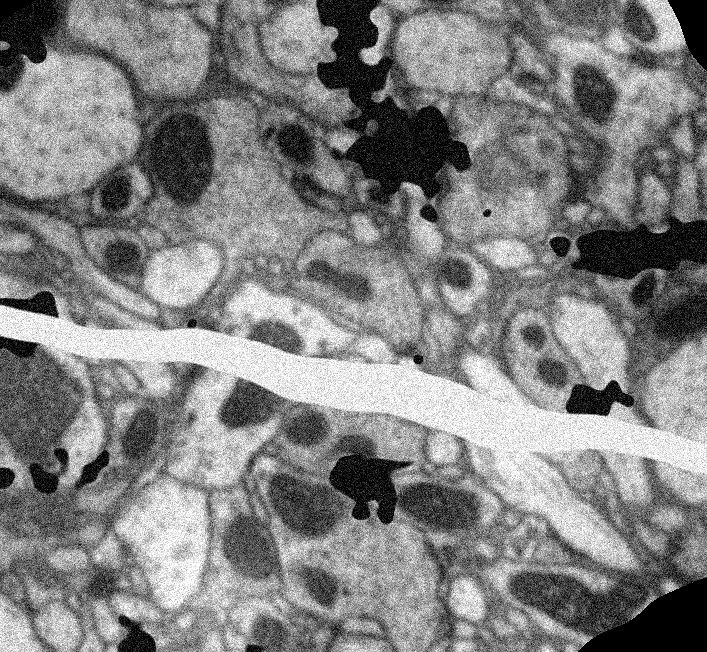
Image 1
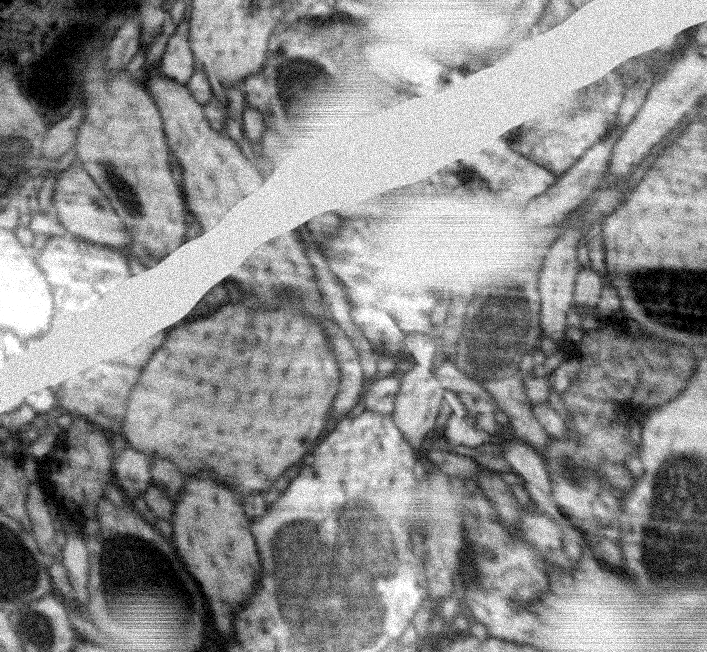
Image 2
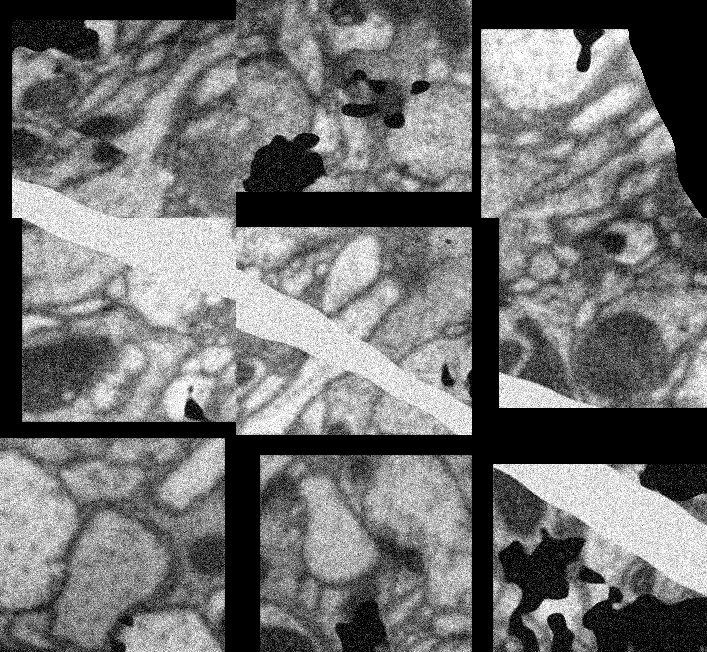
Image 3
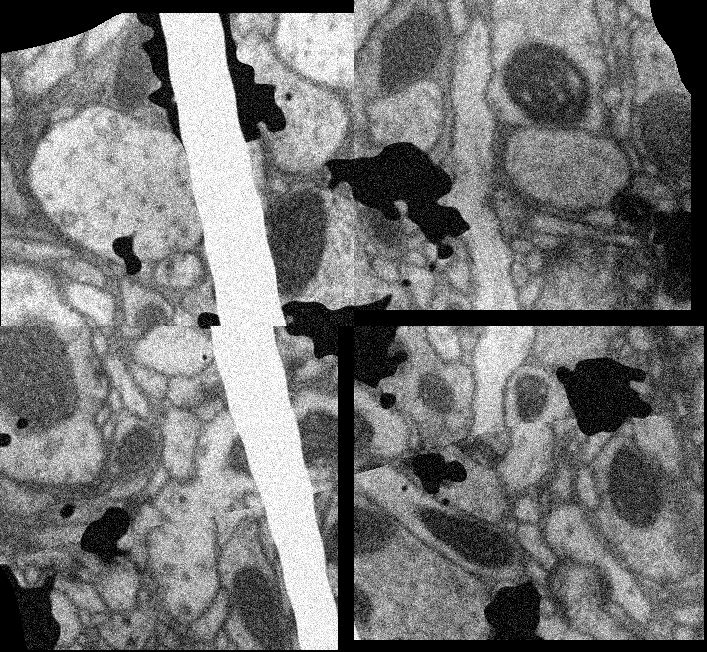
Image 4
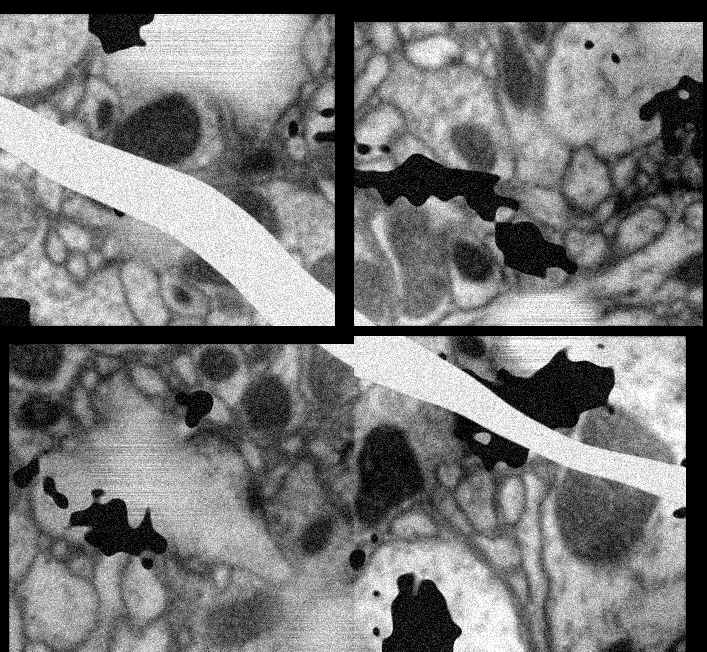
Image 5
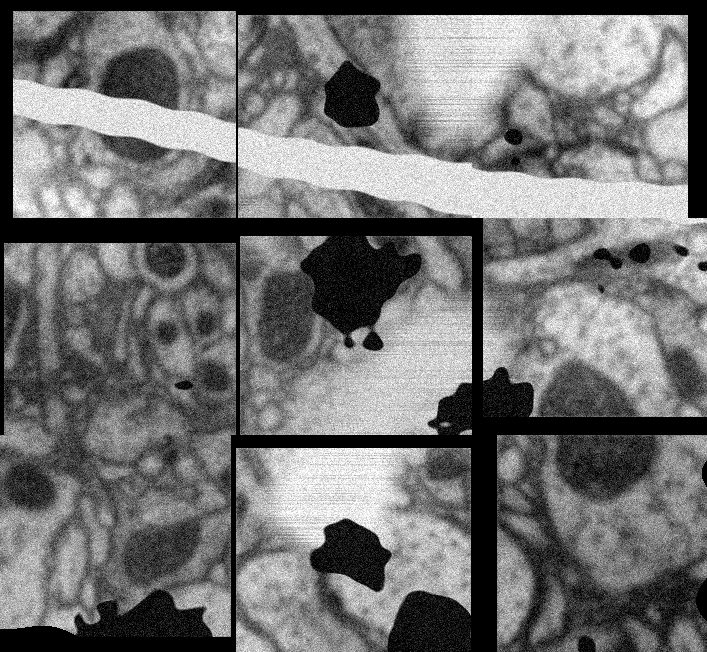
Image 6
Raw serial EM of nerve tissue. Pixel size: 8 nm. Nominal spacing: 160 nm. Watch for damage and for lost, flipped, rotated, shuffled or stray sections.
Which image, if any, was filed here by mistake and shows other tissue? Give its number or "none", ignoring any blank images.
2

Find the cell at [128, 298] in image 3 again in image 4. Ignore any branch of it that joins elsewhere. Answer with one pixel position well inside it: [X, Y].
[567, 167]

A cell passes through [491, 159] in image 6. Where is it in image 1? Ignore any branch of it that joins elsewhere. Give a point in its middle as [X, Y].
[232, 408]

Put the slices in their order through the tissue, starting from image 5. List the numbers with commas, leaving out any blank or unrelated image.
5, 6, 4, 1, 3

